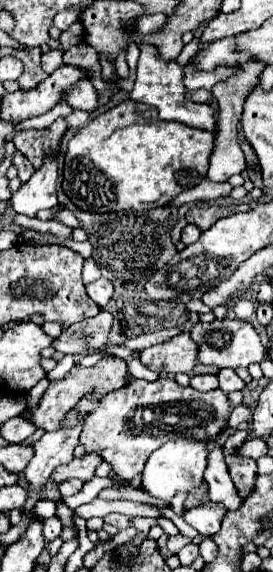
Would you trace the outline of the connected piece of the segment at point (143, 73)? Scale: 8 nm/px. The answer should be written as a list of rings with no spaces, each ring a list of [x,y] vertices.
[[[140,45],[140,59],[138,59],[138,71],[136,71],[136,83],[130,93],[134,101],[152,105],[158,109],[158,115],[162,121],[178,121],[186,123],[196,129],[214,131],[214,109],[210,105],[200,105],[184,99],[184,85],[182,85],[182,67],[176,65],[174,59],[162,61],[158,59],[158,53],[152,49],[152,45]]]

